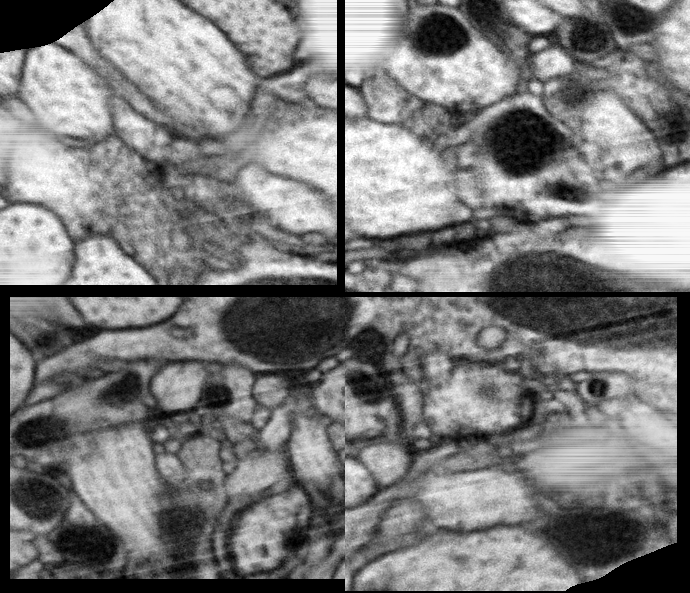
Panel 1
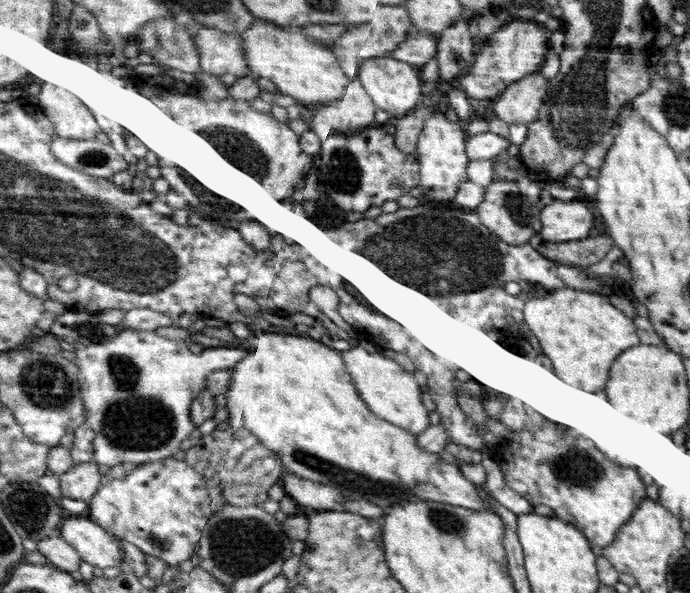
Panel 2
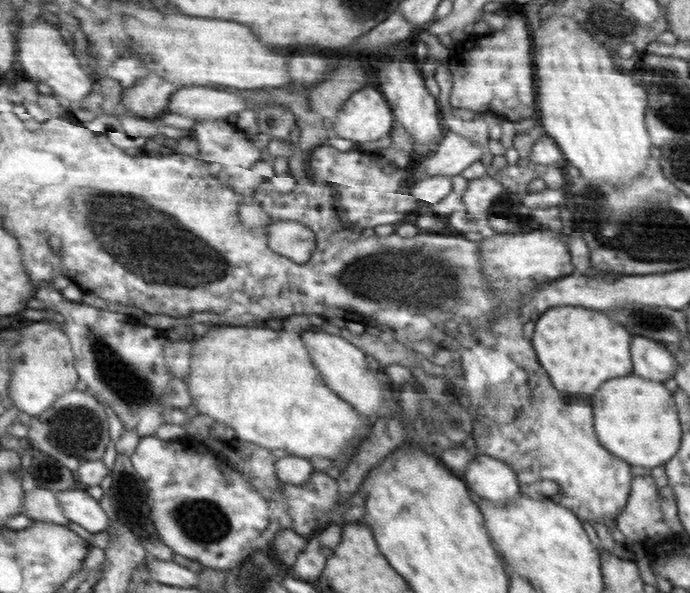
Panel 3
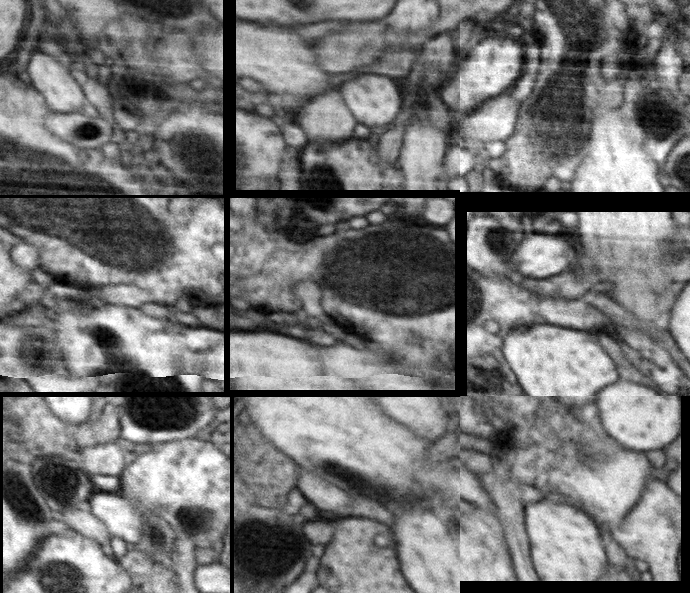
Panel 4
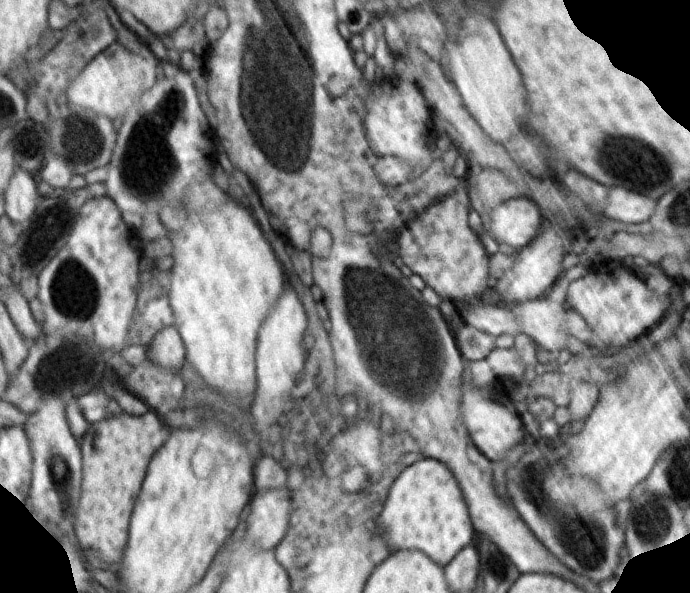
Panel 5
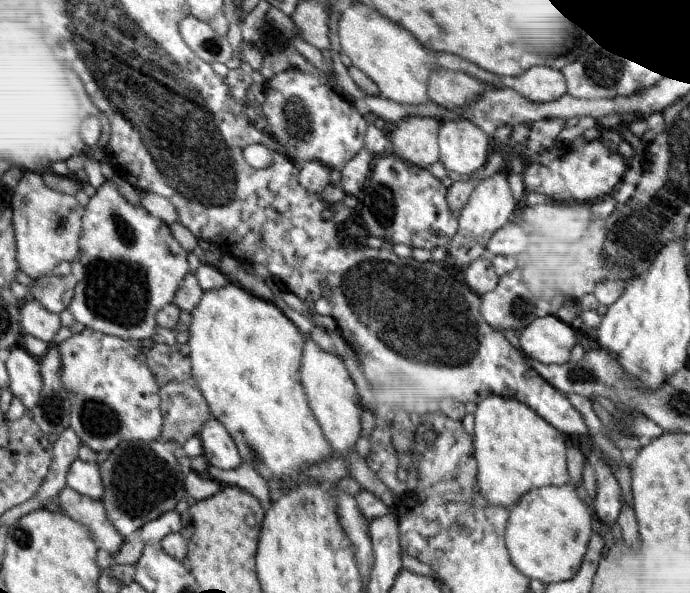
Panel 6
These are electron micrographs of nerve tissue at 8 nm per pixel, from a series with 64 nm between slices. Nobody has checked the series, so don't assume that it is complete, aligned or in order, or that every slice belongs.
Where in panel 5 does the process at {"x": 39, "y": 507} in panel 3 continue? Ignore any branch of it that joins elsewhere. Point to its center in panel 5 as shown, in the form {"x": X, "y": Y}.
{"x": 1, "y": 167}

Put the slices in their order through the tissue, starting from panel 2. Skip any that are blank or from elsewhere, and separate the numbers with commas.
2, 4, 6, 1, 5, 3

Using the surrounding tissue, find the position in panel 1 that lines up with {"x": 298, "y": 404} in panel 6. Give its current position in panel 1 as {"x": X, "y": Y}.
{"x": 298, "y": 175}

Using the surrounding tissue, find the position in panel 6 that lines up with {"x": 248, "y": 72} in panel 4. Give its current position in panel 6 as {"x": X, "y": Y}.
{"x": 363, "y": 65}

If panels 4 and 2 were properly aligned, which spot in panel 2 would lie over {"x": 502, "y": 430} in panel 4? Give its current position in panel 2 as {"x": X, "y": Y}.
{"x": 493, "y": 443}

